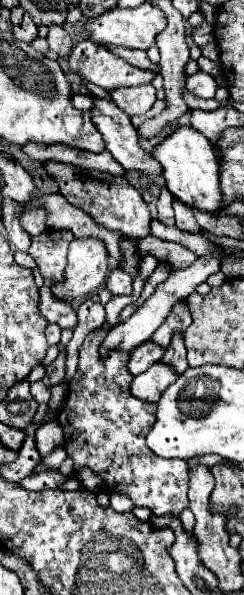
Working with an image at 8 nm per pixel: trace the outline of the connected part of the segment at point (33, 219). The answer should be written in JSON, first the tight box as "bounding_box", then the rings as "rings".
{"bounding_box":[22,207,46,237],"rings":[[[36,207],[36,211],[24,211],[22,215],[22,227],[32,237],[46,231],[46,211],[42,207]]]}

